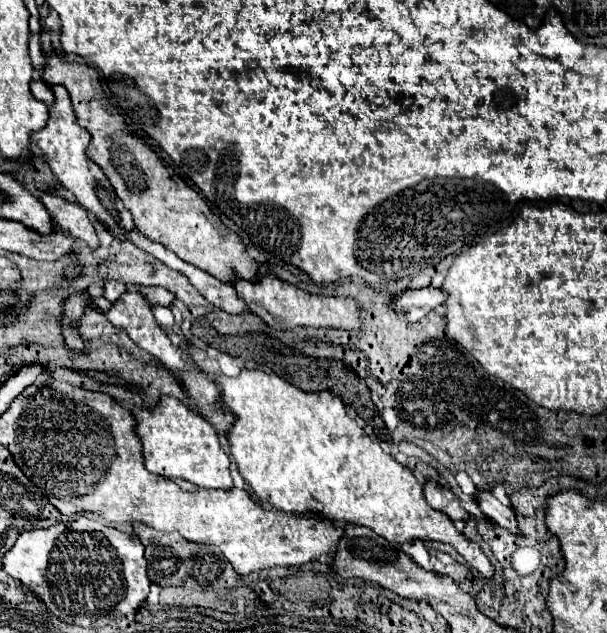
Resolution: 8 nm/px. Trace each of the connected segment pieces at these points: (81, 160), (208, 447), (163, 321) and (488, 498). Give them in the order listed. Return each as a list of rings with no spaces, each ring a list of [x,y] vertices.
[[[50,86],[50,90],[54,92],[54,102],[48,106],[50,118],[48,118],[48,122],[46,122],[46,126],[42,130],[32,132],[30,142],[42,150],[44,160],[50,166],[52,174],[58,178],[58,182],[66,190],[70,190],[76,196],[78,204],[82,208],[86,208],[98,220],[106,222],[112,228],[112,232],[114,232],[116,238],[124,240],[124,234],[134,228],[132,216],[124,208],[124,204],[118,200],[118,196],[114,194],[112,184],[104,176],[104,170],[94,160],[88,160],[86,148],[88,148],[88,144],[90,144],[92,138],[90,138],[90,132],[86,128],[82,128],[82,126],[76,124],[68,90],[64,86]]]
[[[162,398],[154,410],[138,410],[136,432],[144,444],[146,468],[164,478],[182,478],[200,488],[232,488],[230,458],[222,450],[218,432],[176,398]]]
[[[152,306],[152,314],[156,316],[156,322],[162,326],[162,328],[170,328],[174,324],[174,316],[170,312],[170,308],[164,308],[164,306]]]
[[[480,490],[476,494],[476,502],[480,506],[480,510],[486,514],[486,518],[490,518],[492,522],[496,522],[498,526],[510,530],[510,532],[518,532],[518,526],[516,526],[516,516],[514,516],[514,510],[500,504],[490,492],[486,490]]]

